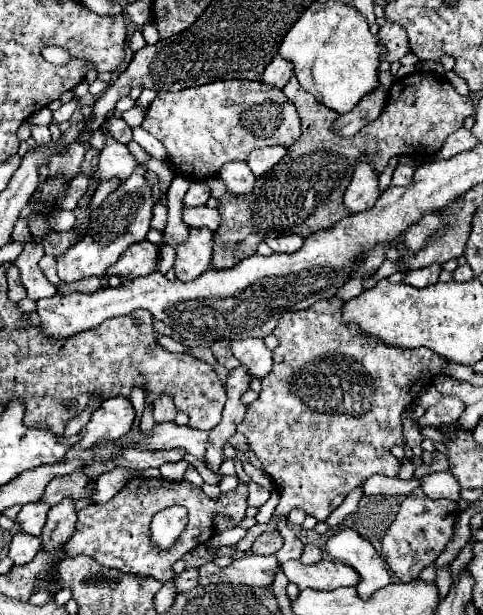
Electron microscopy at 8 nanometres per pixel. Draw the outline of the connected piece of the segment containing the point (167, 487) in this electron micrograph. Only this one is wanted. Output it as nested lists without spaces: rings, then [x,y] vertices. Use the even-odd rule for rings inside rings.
[[[133,477],[127,481],[127,485],[105,505],[91,503],[83,507],[77,515],[77,529],[71,535],[71,539],[63,545],[67,555],[89,555],[97,559],[105,567],[115,567],[123,573],[135,573],[135,575],[149,575],[155,577],[161,583],[167,583],[175,577],[173,563],[179,561],[185,553],[201,545],[203,541],[213,537],[213,515],[225,515],[235,521],[241,521],[245,517],[247,509],[247,485],[239,483],[235,493],[223,493],[219,501],[211,501],[203,495],[199,487],[193,487],[189,483],[175,483],[167,479],[145,479],[145,477]],[[169,505],[183,505],[189,511],[189,523],[179,536],[178,542],[169,551],[159,551],[149,545],[149,523],[155,513]]]

